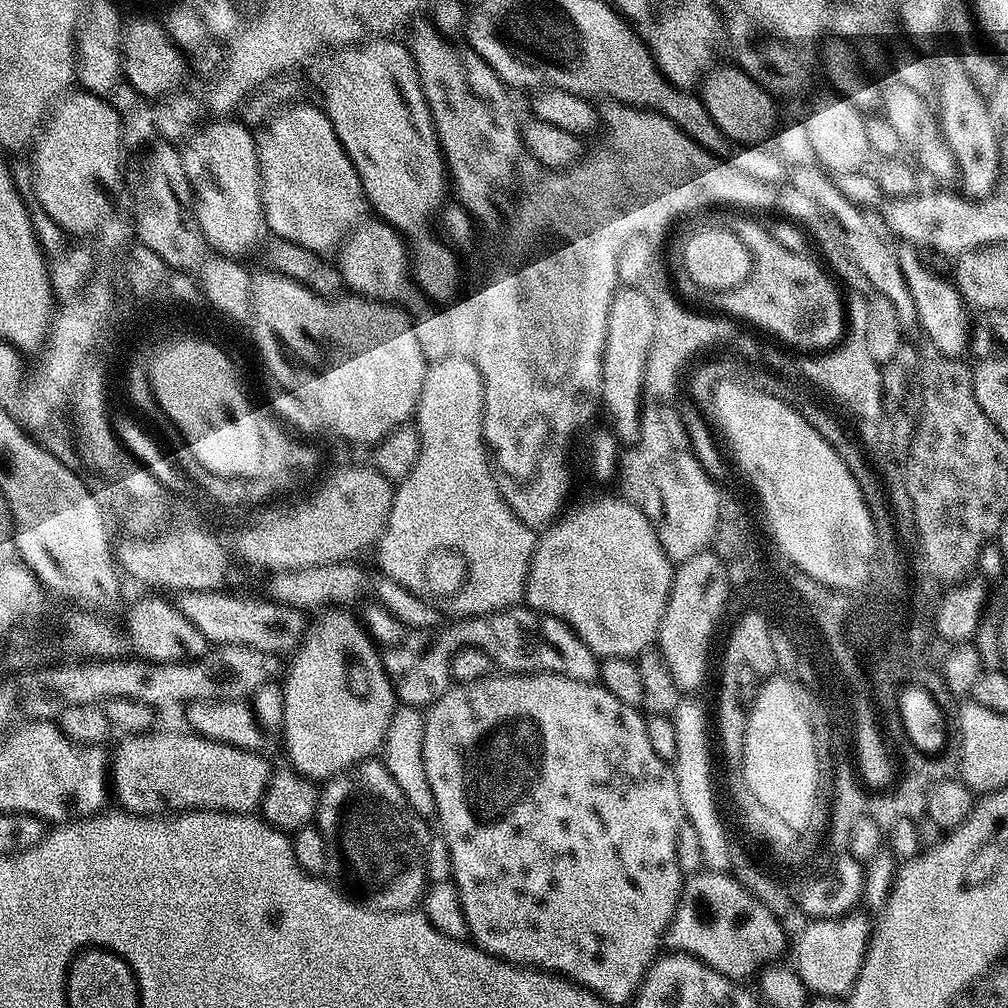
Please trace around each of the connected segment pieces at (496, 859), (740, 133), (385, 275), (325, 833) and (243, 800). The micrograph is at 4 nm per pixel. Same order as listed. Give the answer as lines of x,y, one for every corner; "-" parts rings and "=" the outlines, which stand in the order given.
493,674
484,680
470,682
469,684
453,683
442,698
438,698
427,709
424,718
424,741
422,742
422,754
426,762
426,778
430,782
430,790
434,790
434,802
436,803
436,816
440,820
439,831
446,838
446,846
450,846
450,862
452,863
452,883
456,885
462,910
465,912
465,922
469,926
469,937
477,948
484,949
491,956
497,956
500,960
507,960
509,964
519,964
563,976
564,979
580,985
581,988
589,988
594,995
600,996
609,1006
616,1004
627,1005
635,997
640,983
643,982
648,969
652,967
653,960
657,959
662,948
665,932
668,931
670,922
676,913
676,907
680,902
680,889
682,887
682,873
678,866
678,854
676,843
678,842
678,826
685,823
682,798
678,794
678,782
673,765
669,761
658,758
650,747
650,737
646,734
644,725
645,717
637,709
629,704
618,702
610,690
596,682
586,680
571,680
565,676
555,674
=
739,67
720,68
709,71
702,81
702,99
710,118
724,133
740,144
749,146
759,145
773,135
776,124
776,108
772,105
773,97
761,86
757,80
753,80
747,72
=
379,218
365,219
343,240
338,248
340,276
349,293
368,300
395,301
395,296
410,280
410,253
403,236
=
379,759
364,760
361,764
355,764
353,768
348,768
342,774
338,774
327,781
320,793
320,805
316,807
315,823
320,829
322,838
326,838
326,846
328,847
327,875
330,877
331,883
347,893
351,899
363,904
366,908
377,908
380,912
407,912
415,909
421,903
426,881
428,880
426,850
430,839
429,821
423,816
419,816
410,806
410,802
406,802
406,794
402,794
402,790
398,790
398,782
394,782
390,770
=
149,730
143,734
128,734
123,737
124,740
117,746
116,752
110,756
110,792
121,809
125,812
132,812
136,816
163,816
165,814
175,814
177,812
230,812
233,814
248,814
253,810
259,809
260,799
264,797
264,791
268,785
268,780
272,777
273,765
268,765
268,760
256,750
247,748
236,748
232,744
223,744
217,740
212,740
209,736
198,736
191,730
184,732
156,732

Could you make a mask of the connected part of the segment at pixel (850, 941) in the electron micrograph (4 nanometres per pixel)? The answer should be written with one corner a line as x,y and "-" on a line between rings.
860,910
847,912
844,916
831,916
825,920
812,918
807,921
808,925
797,934
796,941
793,944
791,941
790,956
792,952
793,960
791,963
809,993
841,998
851,993
856,979
860,976
874,931
873,925
870,920
868,924
867,918
869,919

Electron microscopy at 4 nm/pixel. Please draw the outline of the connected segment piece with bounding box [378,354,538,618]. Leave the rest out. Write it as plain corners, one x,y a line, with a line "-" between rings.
453,354
442,358
442,362
429,364
424,379
424,389
420,395
420,405
414,413
414,423
420,430
420,457
410,470
407,478
399,481
396,488
394,506
390,510
390,518
383,536
378,541
380,548
379,571
384,575
394,578
406,590
410,590
426,602
430,602
441,613
453,612
453,617
463,618
465,616
481,616
487,612
500,612
503,608
519,605
524,600
524,584
528,580
528,567
532,561
532,555
536,549
537,533
524,524
513,512
510,506
502,498
502,494
496,485
493,465
488,455
488,445
484,443
484,387
482,386
482,374
478,370
475,359
471,355
459,356

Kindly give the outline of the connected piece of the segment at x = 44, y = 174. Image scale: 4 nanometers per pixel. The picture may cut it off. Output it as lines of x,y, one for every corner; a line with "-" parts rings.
83,90
77,93
77,96
69,95
61,99
34,141
36,153
32,156
32,188
36,191
36,200
40,203
41,210
58,227
65,228
68,232
77,232
80,238
84,238
87,232
99,233
102,222
112,209
114,197
117,195
116,187
119,189
122,184
122,116
108,105
107,99

